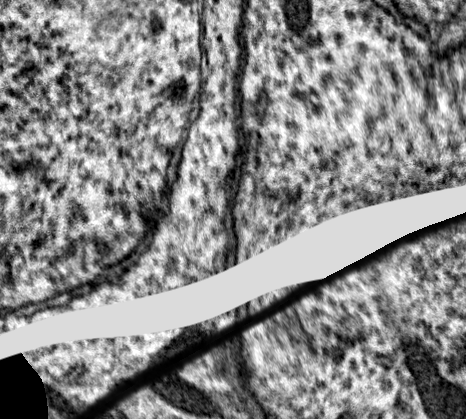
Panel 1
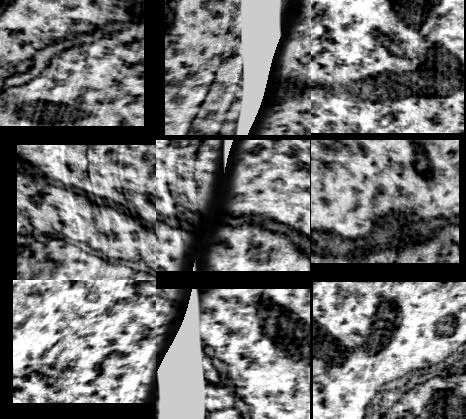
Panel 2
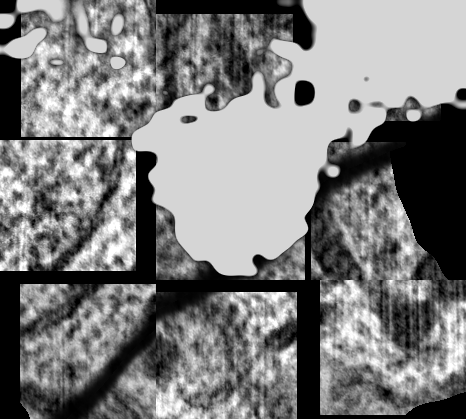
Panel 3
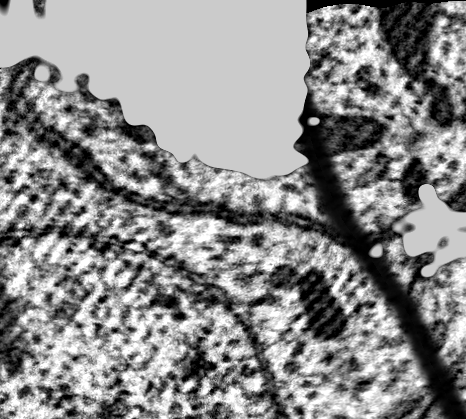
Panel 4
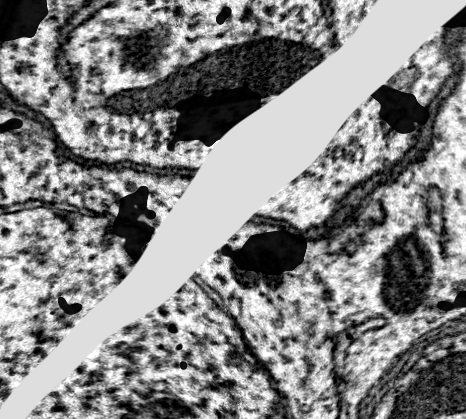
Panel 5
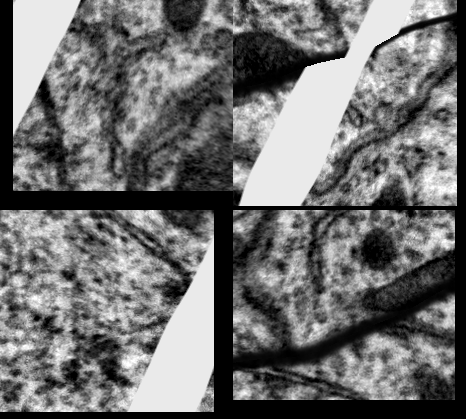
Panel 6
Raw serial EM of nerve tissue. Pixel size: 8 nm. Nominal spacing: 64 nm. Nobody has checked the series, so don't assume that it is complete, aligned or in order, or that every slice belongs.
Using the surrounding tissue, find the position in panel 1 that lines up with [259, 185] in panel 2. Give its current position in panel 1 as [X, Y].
[263, 241]

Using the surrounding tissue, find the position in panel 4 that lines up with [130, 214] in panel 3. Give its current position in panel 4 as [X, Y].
[259, 292]

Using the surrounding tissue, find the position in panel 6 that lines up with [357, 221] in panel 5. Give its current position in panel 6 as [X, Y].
[358, 180]

